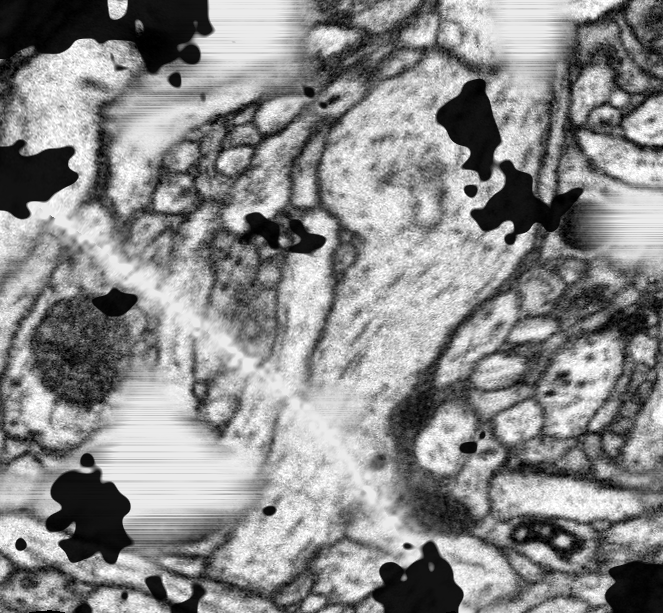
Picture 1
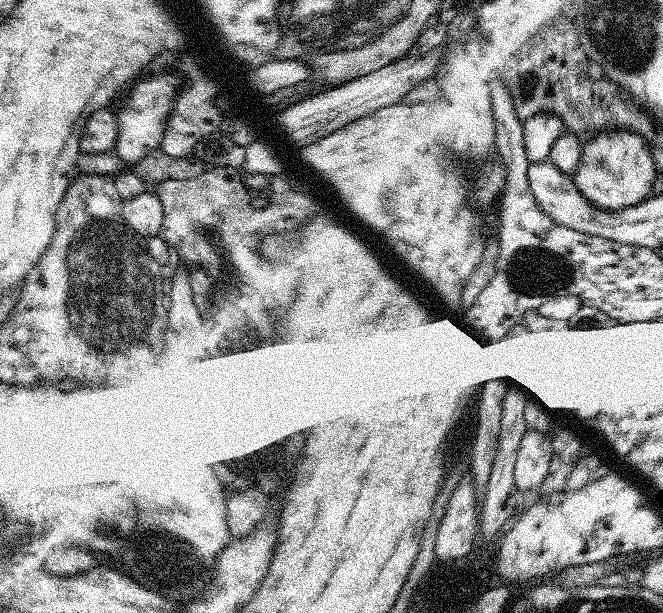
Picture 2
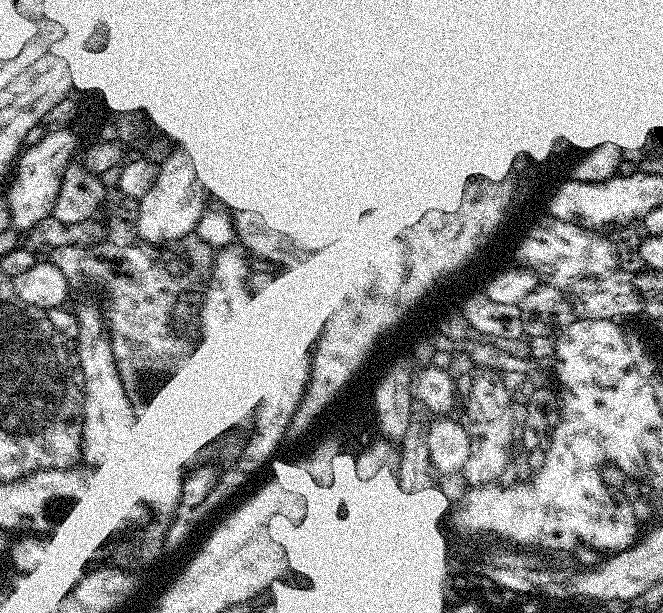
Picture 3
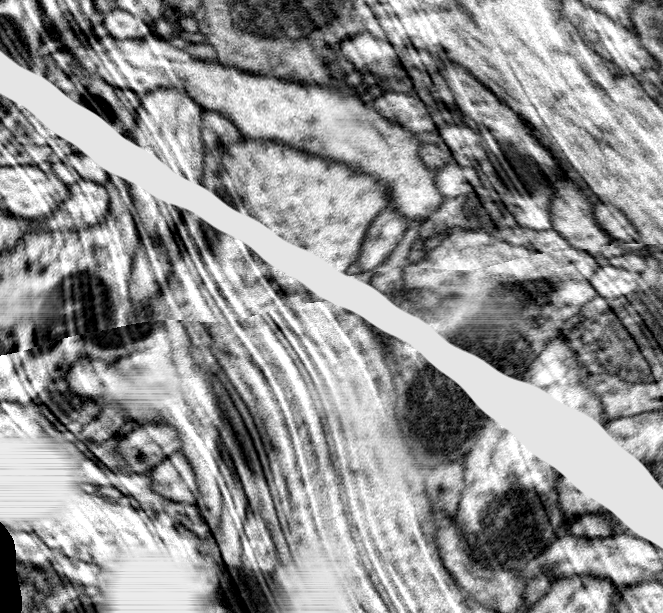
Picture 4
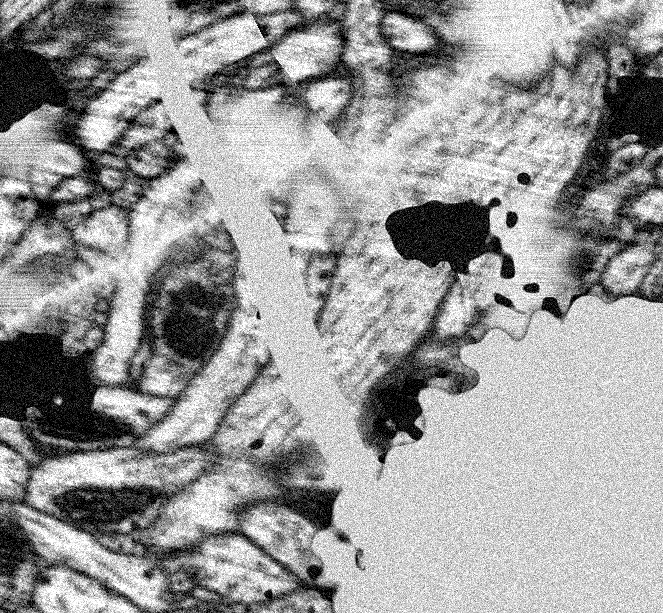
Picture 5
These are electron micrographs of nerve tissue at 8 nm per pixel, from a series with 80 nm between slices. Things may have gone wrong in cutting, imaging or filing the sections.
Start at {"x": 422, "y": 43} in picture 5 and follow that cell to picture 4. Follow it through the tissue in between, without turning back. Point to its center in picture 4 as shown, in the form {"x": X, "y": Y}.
{"x": 373, "y": 56}

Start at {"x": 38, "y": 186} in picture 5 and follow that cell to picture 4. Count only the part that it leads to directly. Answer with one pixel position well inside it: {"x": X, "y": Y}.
{"x": 611, "y": 219}

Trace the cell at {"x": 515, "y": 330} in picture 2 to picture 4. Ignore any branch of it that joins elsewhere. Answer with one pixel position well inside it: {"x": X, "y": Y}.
{"x": 94, "y": 435}

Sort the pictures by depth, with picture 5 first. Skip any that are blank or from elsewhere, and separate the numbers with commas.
5, 1, 3, 2, 4

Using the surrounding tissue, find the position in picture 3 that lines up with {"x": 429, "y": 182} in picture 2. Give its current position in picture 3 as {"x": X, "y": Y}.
{"x": 437, "y": 228}

